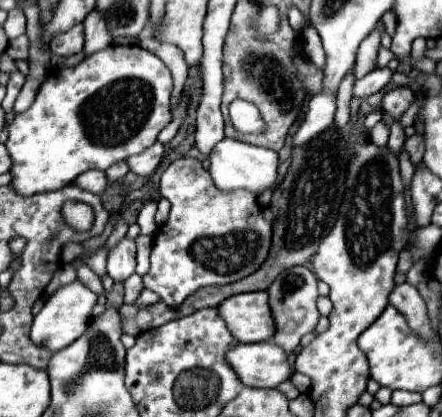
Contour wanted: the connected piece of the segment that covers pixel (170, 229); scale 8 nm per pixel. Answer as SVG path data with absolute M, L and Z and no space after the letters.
M191 157L175 159L163 171L159 191L169 199L171 215L155 233L151 269L143 275L143 285L157 293L165 305L179 307L201 287L241 281L265 263L273 225L263 217L257 197L249 195L249 191L217 191L203 163Z

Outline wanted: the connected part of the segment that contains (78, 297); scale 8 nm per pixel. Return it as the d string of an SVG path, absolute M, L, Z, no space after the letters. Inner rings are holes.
M75 279L73 283L69 285L63 285L59 287L43 305L43 309L35 315L35 321L31 325L31 341L39 343L39 345L45 345L49 347L53 353L71 345L77 337L81 337L89 323L91 323L91 317L93 317L93 307L97 303L97 295L85 285L81 283L79 279Z

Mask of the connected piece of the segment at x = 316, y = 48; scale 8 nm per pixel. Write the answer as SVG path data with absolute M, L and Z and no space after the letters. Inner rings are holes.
M307 27L307 29L303 31L303 47L305 47L305 53L307 53L309 57L317 59L317 67L319 67L319 69L325 69L325 59L327 59L327 55L325 55L325 49L323 49L321 39L319 39L319 35L317 35L315 29Z

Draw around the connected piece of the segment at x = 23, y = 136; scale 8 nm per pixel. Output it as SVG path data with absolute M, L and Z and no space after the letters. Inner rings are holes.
M109 45L75 67L51 73L37 91L35 103L9 123L7 151L13 159L11 185L25 197L69 185L87 169L107 169L113 163L141 153L157 141L161 129L171 121L169 97L173 77L167 65L139 45Z

